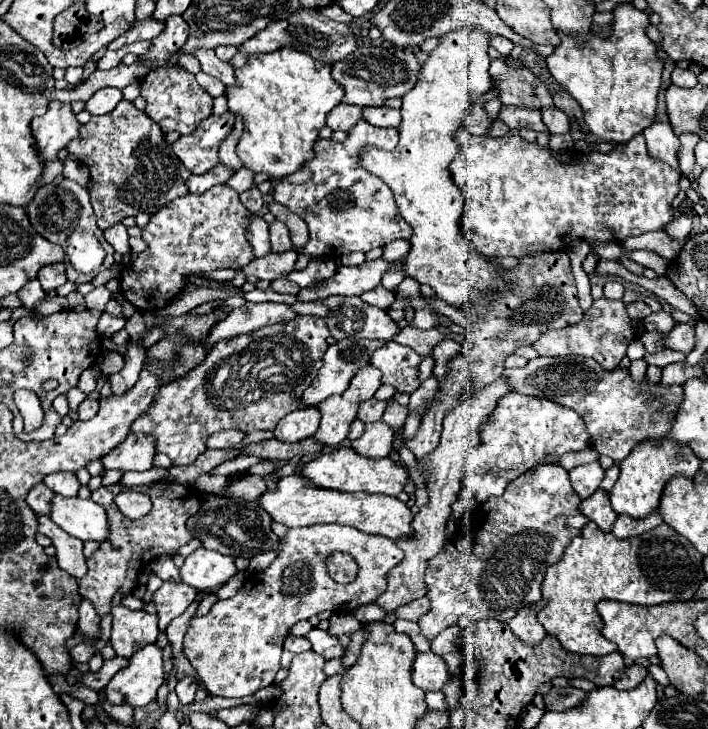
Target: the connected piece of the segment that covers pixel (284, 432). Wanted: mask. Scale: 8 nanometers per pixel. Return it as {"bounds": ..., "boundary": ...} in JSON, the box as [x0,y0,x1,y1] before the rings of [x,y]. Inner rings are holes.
{"bounds":[275,406,321,442],"boundary":[[[315,406],[295,410],[277,424],[275,438],[281,442],[299,442],[299,440],[311,438],[319,430],[319,420],[321,420],[321,414]]]}

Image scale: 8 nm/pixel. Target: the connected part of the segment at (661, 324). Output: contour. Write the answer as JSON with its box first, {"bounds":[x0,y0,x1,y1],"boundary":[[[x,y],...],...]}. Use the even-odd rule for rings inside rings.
{"bounds":[643,310,675,332],"boundary":[[[661,310],[647,316],[643,320],[643,325],[645,330],[649,332],[651,332],[651,330],[657,330],[657,328],[659,328],[661,332],[669,332],[669,330],[675,326],[675,322],[673,322],[671,314],[667,314],[667,312]]]}

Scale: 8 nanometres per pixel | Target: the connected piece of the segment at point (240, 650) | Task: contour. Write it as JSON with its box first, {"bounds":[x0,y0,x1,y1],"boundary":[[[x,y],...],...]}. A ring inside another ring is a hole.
{"bounds":[183,526,403,698],"boundary":[[[307,526],[307,528],[289,528],[283,550],[277,556],[277,560],[263,570],[255,580],[247,580],[243,588],[227,600],[217,600],[211,610],[205,616],[197,616],[191,620],[189,630],[185,634],[183,652],[189,658],[191,666],[197,670],[197,676],[203,680],[207,692],[211,696],[221,698],[245,698],[255,694],[259,688],[271,686],[275,680],[277,670],[281,668],[281,652],[283,652],[283,640],[291,632],[291,628],[305,618],[311,618],[323,610],[331,612],[345,612],[355,610],[357,606],[369,604],[377,600],[379,594],[387,588],[387,572],[397,566],[403,560],[403,550],[385,536],[377,534],[365,534],[351,526]],[[335,552],[349,552],[353,559],[359,564],[357,580],[351,584],[339,584],[335,582],[327,572],[327,558]]]}

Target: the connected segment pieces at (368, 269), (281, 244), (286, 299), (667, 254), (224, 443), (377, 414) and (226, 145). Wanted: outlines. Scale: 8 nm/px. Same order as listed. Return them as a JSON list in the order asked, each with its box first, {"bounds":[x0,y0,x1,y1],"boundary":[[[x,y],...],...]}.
[{"bounds":[297,258,395,302],"boundary":[[[377,258],[371,262],[363,262],[361,266],[339,266],[337,274],[327,280],[325,286],[321,288],[301,288],[297,298],[301,302],[315,302],[323,300],[331,294],[341,294],[341,296],[359,296],[363,292],[369,292],[379,286],[383,274],[391,270],[395,262]]]},{"bounds":[271,220,293,252],"boundary":[[[275,220],[271,224],[271,248],[273,252],[285,252],[293,248],[289,240],[289,228],[281,220]]]},{"bounds":[242,288,297,305],"boundary":[[[255,288],[253,291],[248,293],[243,293],[242,297],[247,302],[278,302],[278,303],[285,303],[288,305],[292,305],[297,301],[297,298],[295,298],[294,295],[289,294],[279,294],[274,292],[271,289],[260,290],[258,288]]]},{"bounds":[623,230,681,258],"boundary":[[[663,230],[627,238],[623,242],[623,246],[625,246],[625,250],[633,250],[633,248],[651,250],[651,252],[663,256],[663,258],[675,258],[679,254],[679,250],[681,250],[681,244],[677,240],[673,240],[673,238],[669,238]]]},{"bounds":[207,430,247,450],"boundary":[[[223,430],[223,432],[213,434],[213,438],[209,438],[207,448],[219,448],[219,450],[221,448],[231,448],[231,446],[243,442],[245,436],[247,434],[243,430]]]},{"bounds":[357,398,387,424],"boundary":[[[371,398],[371,400],[367,400],[367,402],[363,402],[363,404],[359,406],[357,418],[363,420],[365,424],[367,424],[367,422],[377,422],[377,420],[381,420],[381,416],[383,416],[383,412],[385,412],[385,406],[387,406],[387,402],[377,400],[377,398]]]},{"bounds":[219,114,243,170],"boundary":[[[235,114],[235,126],[233,126],[233,132],[223,140],[223,144],[221,144],[221,154],[219,154],[219,158],[221,158],[221,162],[225,164],[225,166],[229,166],[229,168],[233,168],[233,170],[239,170],[243,164],[241,164],[241,160],[239,160],[239,156],[235,154],[235,146],[237,146],[237,142],[239,142],[239,138],[241,138],[241,134],[243,134],[243,118],[239,116],[239,114]]]}]

